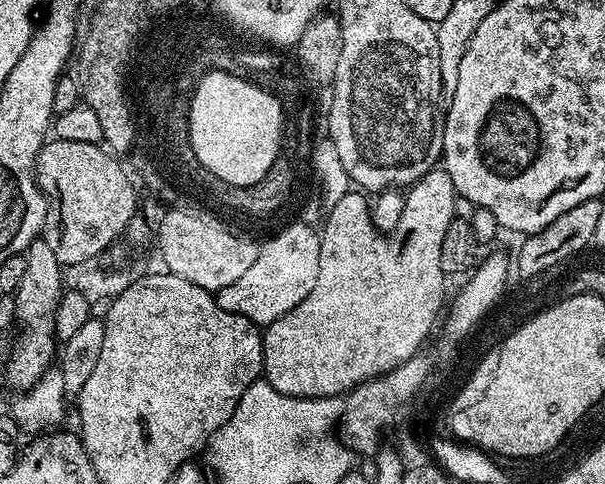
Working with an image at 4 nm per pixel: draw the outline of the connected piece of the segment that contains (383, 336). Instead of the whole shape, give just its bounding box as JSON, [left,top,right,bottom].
[261,166,459,398]

